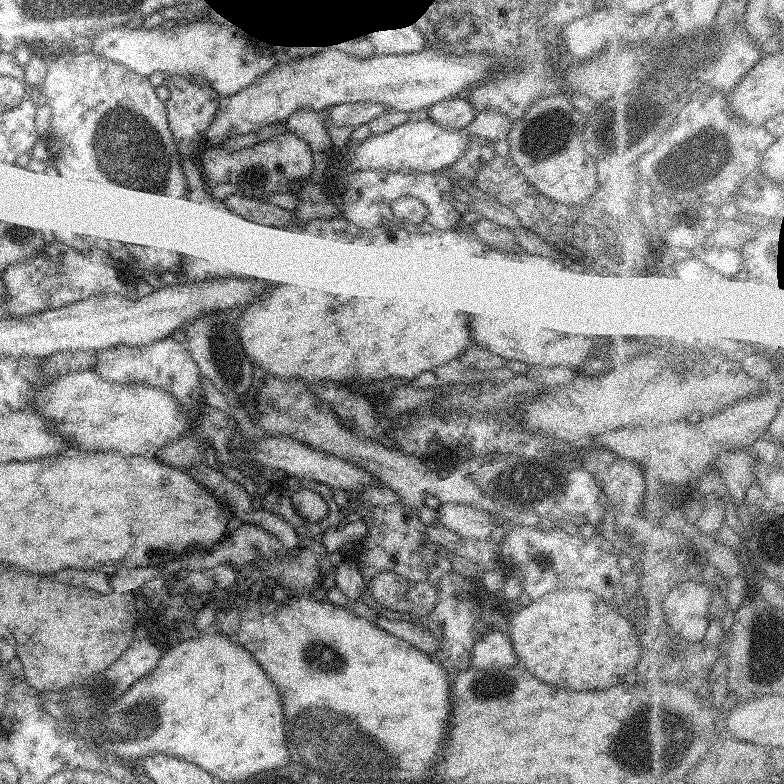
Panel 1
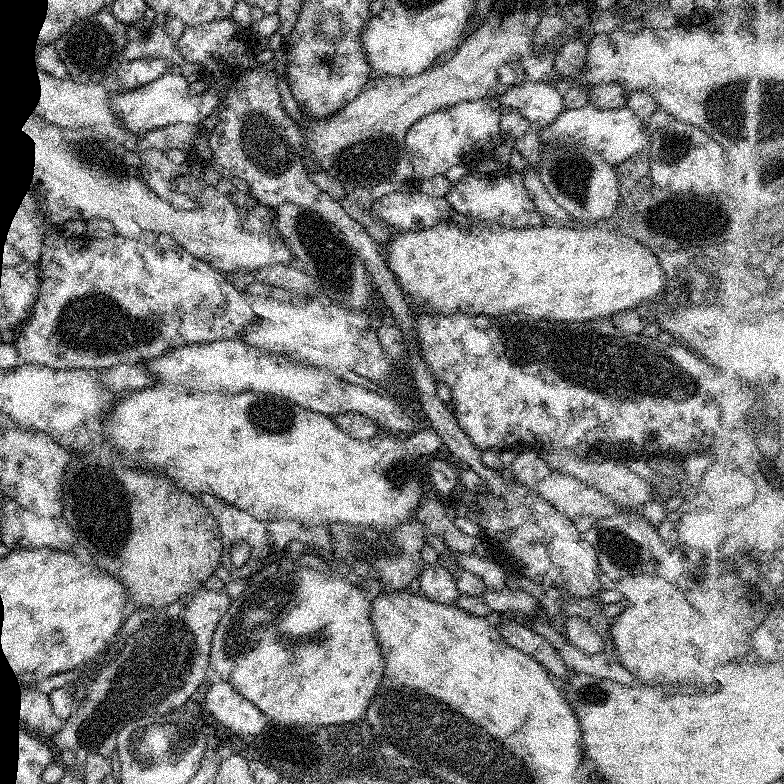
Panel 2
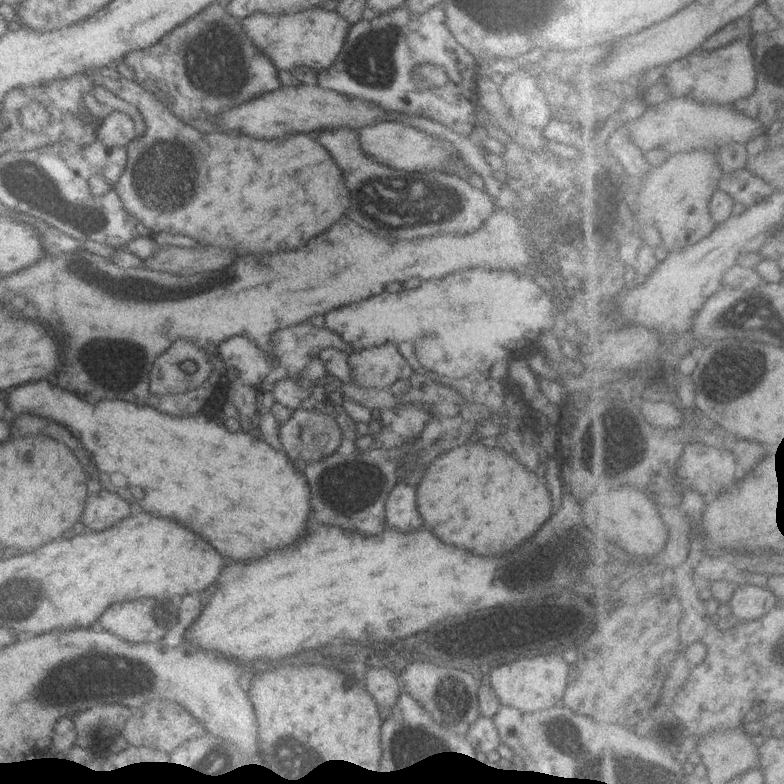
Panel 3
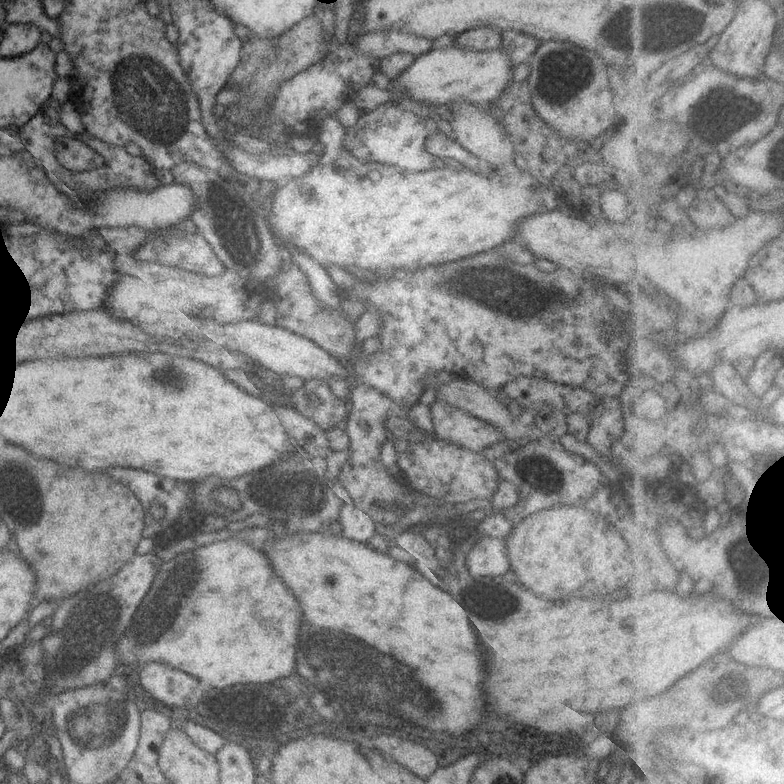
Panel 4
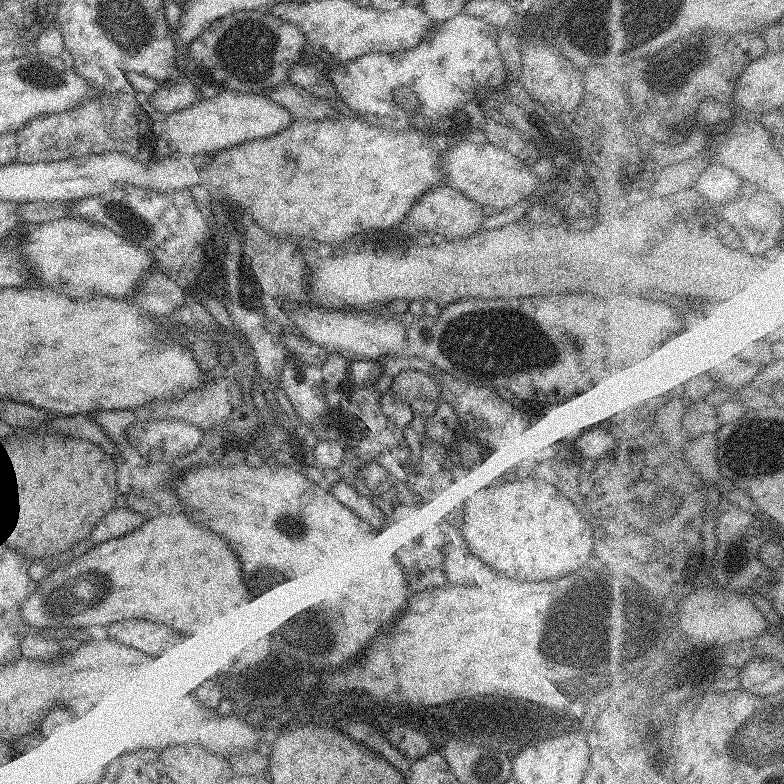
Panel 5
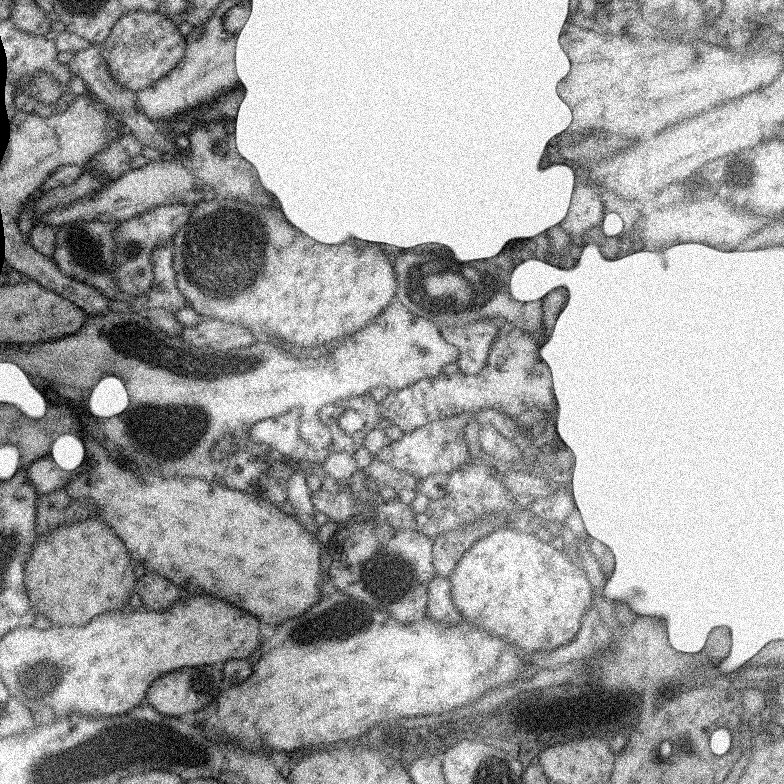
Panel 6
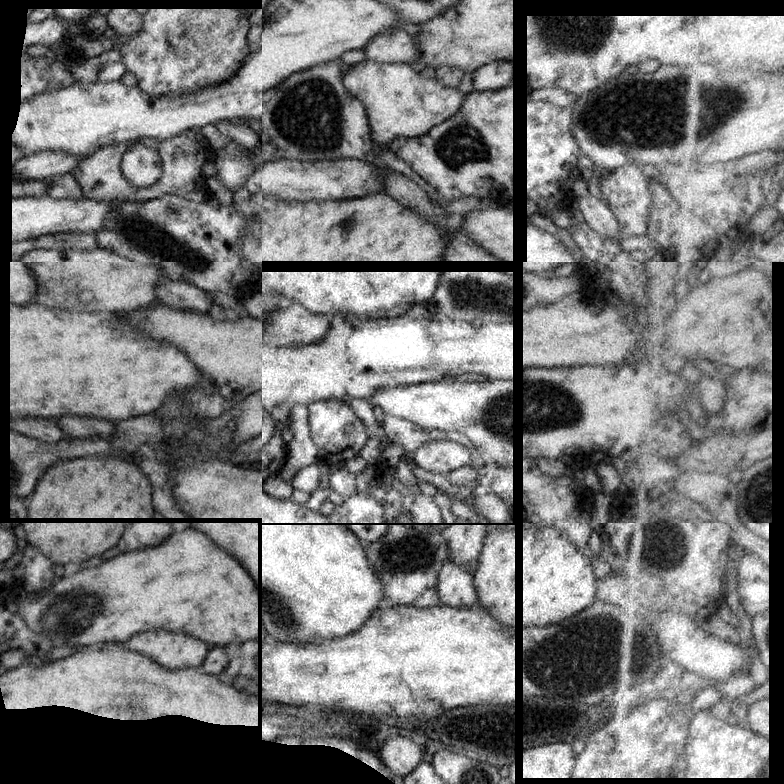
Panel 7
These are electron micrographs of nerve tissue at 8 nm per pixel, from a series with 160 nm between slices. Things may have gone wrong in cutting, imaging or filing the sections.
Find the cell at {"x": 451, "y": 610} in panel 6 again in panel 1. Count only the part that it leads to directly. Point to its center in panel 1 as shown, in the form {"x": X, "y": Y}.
{"x": 494, "y": 652}

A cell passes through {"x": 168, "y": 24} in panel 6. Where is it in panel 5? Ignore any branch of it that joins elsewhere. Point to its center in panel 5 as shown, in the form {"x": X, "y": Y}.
{"x": 107, "y": 2}

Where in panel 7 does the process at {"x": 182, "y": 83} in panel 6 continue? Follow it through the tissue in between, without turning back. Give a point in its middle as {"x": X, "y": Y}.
{"x": 290, "y": 36}

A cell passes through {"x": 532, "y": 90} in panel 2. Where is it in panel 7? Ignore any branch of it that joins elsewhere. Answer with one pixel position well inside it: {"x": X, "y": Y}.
{"x": 390, "y": 46}

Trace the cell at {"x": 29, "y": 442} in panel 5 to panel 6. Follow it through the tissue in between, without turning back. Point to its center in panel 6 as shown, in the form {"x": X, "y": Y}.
{"x": 81, "y": 570}

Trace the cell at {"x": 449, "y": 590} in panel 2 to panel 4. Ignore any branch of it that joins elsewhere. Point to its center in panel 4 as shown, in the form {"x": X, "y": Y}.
{"x": 358, "y": 524}

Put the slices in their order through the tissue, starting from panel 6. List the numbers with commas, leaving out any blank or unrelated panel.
6, 3, 7, 5, 1, 4, 2

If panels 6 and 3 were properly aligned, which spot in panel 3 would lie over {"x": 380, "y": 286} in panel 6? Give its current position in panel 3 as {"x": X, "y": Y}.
{"x": 320, "y": 206}

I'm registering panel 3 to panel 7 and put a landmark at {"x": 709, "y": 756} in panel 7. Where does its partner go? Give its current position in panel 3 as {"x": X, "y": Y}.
{"x": 694, "y": 650}

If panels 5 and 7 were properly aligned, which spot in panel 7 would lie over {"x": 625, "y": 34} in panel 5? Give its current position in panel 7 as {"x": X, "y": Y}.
{"x": 700, "y": 130}

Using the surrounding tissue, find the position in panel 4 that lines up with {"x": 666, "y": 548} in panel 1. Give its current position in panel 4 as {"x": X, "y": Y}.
{"x": 651, "y": 470}

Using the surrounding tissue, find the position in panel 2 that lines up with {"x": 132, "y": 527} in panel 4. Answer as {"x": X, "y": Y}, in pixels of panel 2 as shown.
{"x": 211, "y": 558}

